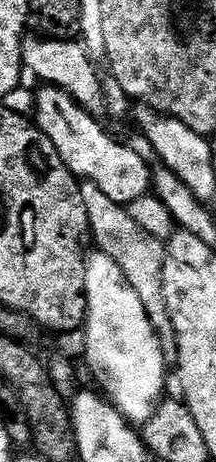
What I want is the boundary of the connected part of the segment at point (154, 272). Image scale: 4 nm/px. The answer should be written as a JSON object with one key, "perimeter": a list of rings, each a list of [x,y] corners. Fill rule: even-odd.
{"perimeter":[[[86,180],[81,187],[81,194],[87,207],[89,216],[89,229],[92,232],[105,233],[107,252],[119,263],[129,285],[143,299],[143,307],[151,319],[151,323],[157,329],[157,335],[161,339],[161,348],[166,354],[173,355],[177,352],[177,336],[175,327],[171,323],[171,315],[167,311],[167,295],[163,295],[163,267],[165,266],[165,255],[167,245],[160,236],[149,233],[140,220],[129,218],[129,209],[112,201],[95,184],[94,181]]]}

